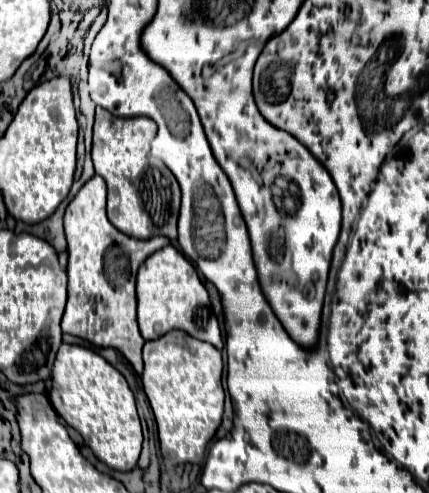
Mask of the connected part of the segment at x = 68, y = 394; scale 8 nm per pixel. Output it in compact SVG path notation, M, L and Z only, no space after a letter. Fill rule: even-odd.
M62 344L52 368L50 402L54 410L72 426L94 456L112 470L128 472L136 466L142 448L142 426L134 404L134 394L126 378L90 348Z

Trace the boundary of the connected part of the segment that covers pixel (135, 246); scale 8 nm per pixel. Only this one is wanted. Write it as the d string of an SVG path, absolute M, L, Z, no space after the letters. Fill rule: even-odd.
M92 176L68 204L64 214L68 240L68 304L62 332L80 336L94 346L118 350L142 374L144 338L136 322L136 274L140 264L156 250L170 244L164 236L134 240L118 232L106 218L106 182Z

